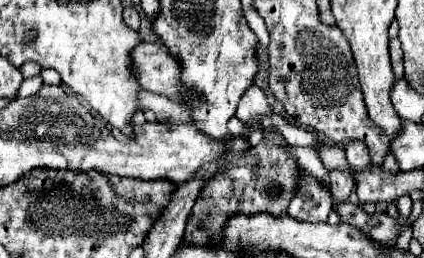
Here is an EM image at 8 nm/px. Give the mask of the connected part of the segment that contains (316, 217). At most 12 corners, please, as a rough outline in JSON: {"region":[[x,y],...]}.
{"region":[[305,173],[289,215],[305,223],[325,223],[331,193]]}

